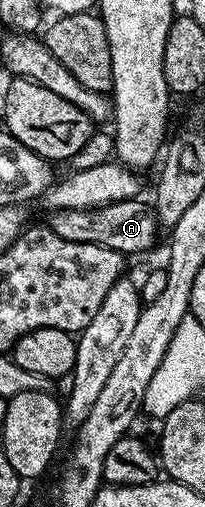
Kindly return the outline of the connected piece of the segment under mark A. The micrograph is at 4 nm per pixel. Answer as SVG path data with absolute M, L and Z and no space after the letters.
M142 199L117 201L95 209L60 209L49 214L49 228L60 239L72 239L72 243L96 243L123 255L146 253L158 241L158 214Z

